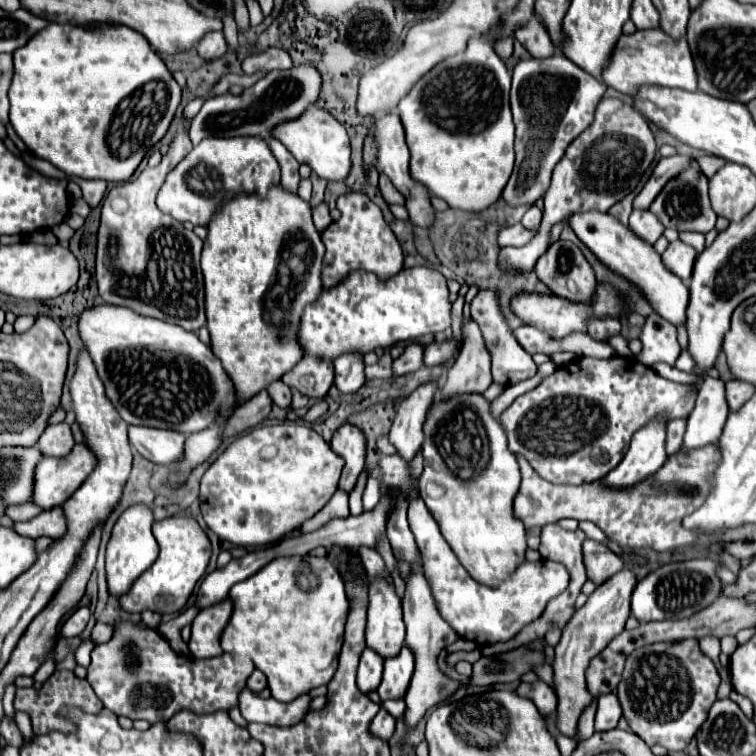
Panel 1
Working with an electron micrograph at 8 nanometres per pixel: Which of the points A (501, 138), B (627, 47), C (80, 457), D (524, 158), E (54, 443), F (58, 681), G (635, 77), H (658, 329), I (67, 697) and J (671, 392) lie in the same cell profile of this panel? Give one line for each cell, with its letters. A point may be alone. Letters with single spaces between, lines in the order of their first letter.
A
B G
C
D
E
F I
H
J

